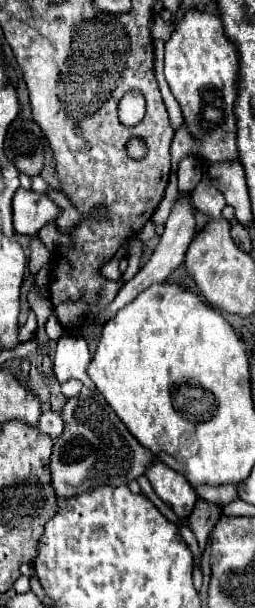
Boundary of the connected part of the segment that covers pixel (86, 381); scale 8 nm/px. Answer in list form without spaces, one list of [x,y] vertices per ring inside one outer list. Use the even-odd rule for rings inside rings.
[[[63,335],[57,341],[57,349],[55,349],[55,375],[59,383],[67,383],[71,379],[79,379],[85,387],[93,387],[93,381],[87,375],[87,367],[91,361],[91,353],[87,347],[87,341],[83,337],[71,337],[71,335]]]

